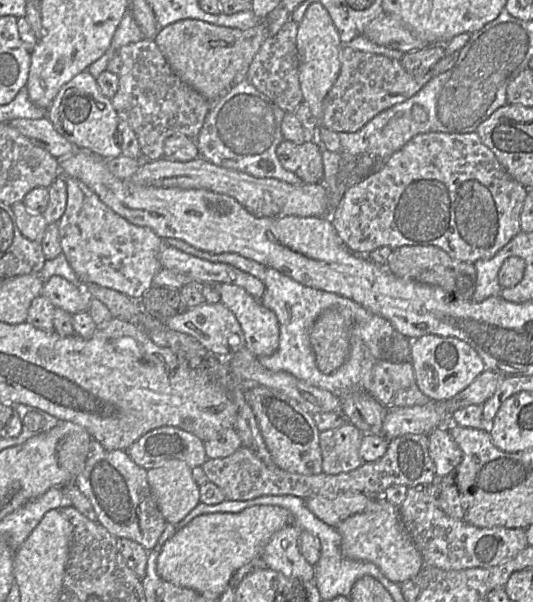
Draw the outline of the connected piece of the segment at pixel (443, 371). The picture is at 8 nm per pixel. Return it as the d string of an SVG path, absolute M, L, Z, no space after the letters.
M433 334L413 340L410 362L414 368L418 388L435 402L452 399L486 370L483 360L469 344L455 337Z

